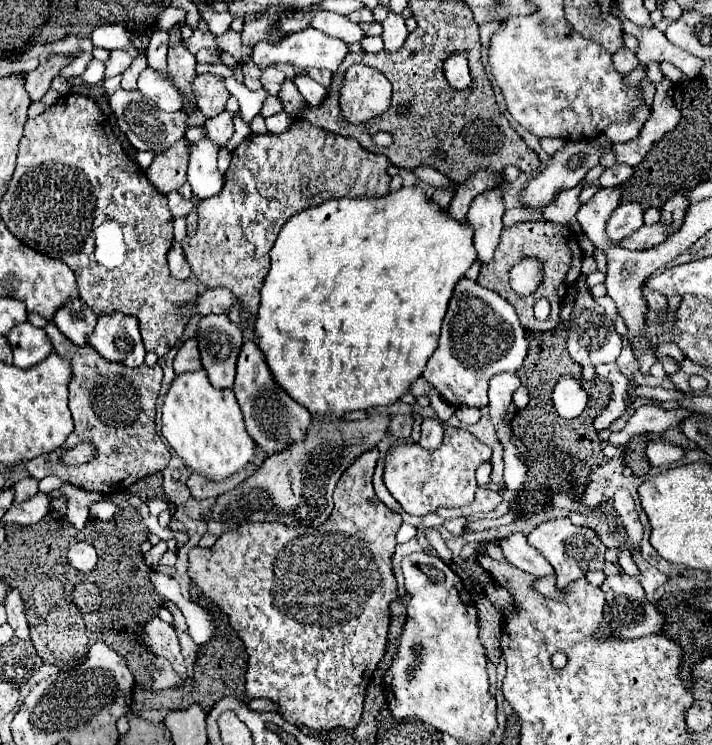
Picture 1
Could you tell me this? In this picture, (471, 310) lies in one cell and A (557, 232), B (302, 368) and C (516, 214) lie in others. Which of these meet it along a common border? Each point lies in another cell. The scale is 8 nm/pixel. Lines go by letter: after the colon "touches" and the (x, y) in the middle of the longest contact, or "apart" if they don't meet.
A: touches (504, 299)
B: touches (441, 326)
C: apart

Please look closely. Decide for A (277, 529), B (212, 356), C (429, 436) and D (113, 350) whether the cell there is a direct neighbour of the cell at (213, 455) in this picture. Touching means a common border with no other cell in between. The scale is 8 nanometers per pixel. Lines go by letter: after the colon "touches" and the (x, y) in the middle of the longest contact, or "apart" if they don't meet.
A: apart
B: touches (211, 383)
C: apart
D: apart

